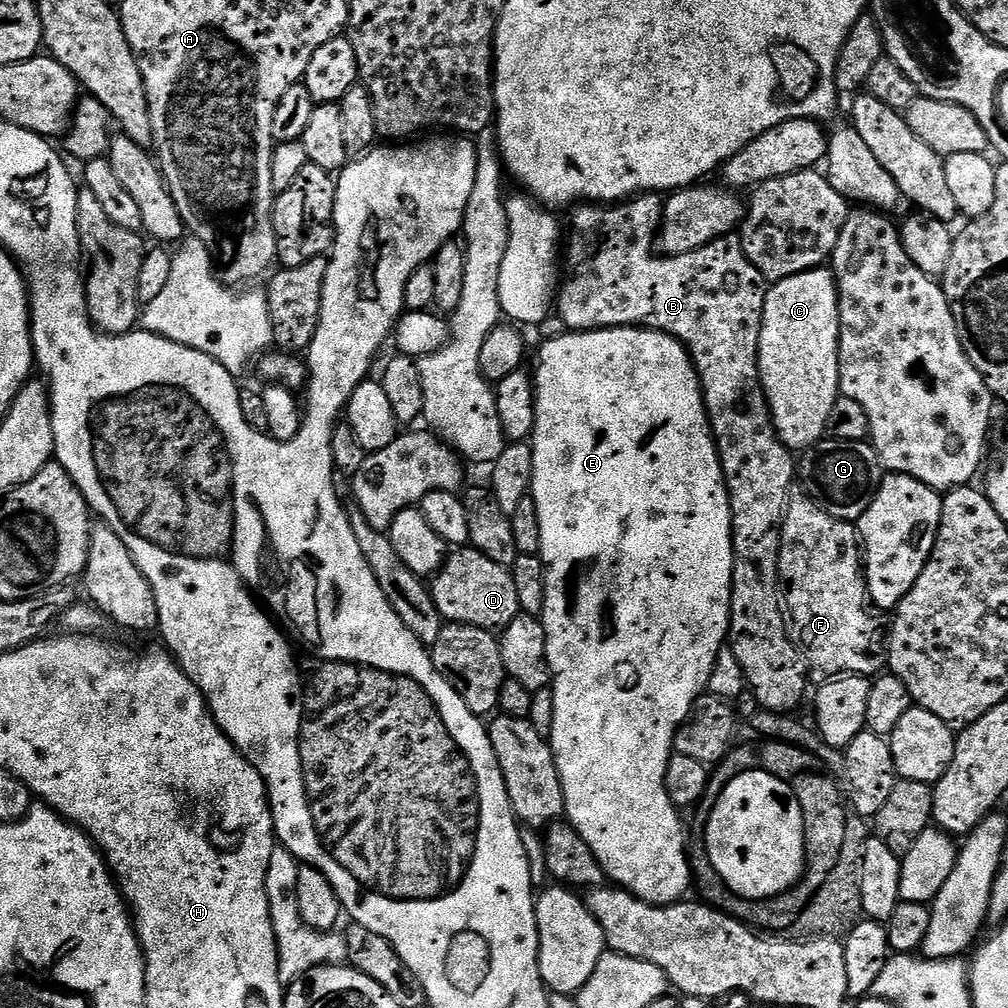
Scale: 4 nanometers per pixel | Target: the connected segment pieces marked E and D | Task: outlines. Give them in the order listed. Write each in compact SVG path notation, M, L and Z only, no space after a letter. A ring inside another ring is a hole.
M598 328L595 332L573 332L571 330L564 333L563 336L553 340L544 340L541 343L540 357L536 360L536 372L534 371L534 387L536 390L536 421L534 430L530 437L532 453L534 454L534 474L532 475L532 491L530 493L532 500L538 506L538 526L542 530L542 546L538 553L540 561L544 564L544 573L546 574L546 602L542 619L544 629L548 637L546 638L546 654L548 655L548 665L552 671L552 697L554 698L554 726L550 743L552 753L556 759L556 769L562 782L564 791L564 811L566 813L567 823L571 824L572 829L590 846L594 858L602 866L605 877L615 887L623 888L632 896L639 900L644 900L647 904L675 904L683 901L684 896L693 883L691 866L688 865L688 849L686 847L686 828L682 823L680 825L681 813L675 804L672 803L670 794L666 790L666 770L668 764L674 755L674 745L676 742L676 731L679 730L689 716L692 714L692 708L696 705L696 699L705 695L710 674L714 670L714 662L718 654L726 647L728 639L728 627L730 626L730 606L732 605L732 571L734 570L734 550L732 549L732 511L730 510L730 498L728 497L728 487L722 474L720 465L720 455L716 449L716 440L712 437L712 427L708 421L708 411L704 405L704 395L700 389L700 380L696 376L696 368L692 364L692 359L688 357L688 352L680 341L674 337L668 336L664 332L656 332L652 328Z
M465 546L453 551L441 566L439 572L430 580L430 591L434 598L434 606L440 612L441 620L450 624L465 624L466 626L478 626L489 630L503 630L514 618L521 615L518 602L518 590L514 587L514 578L511 571L498 562L490 562L486 554L482 554L477 548Z

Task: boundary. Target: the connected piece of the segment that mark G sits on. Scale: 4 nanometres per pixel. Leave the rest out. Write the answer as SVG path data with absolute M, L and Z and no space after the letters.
M825 438L819 440L814 447L805 448L798 460L798 484L804 487L801 488L803 495L814 501L822 510L826 510L826 514L839 520L859 522L862 514L866 514L872 499L876 497L881 479L882 469L878 454L872 448L871 443L862 440L846 442L845 440Z

